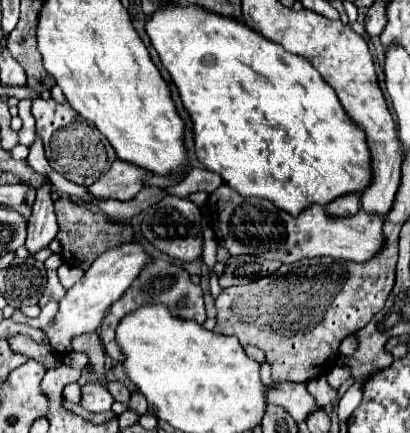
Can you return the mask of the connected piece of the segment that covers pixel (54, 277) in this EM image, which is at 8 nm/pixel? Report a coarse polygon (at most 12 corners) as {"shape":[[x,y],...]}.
{"shape":[[48,271],[48,283],[40,307],[60,301],[66,293],[56,271]]}

